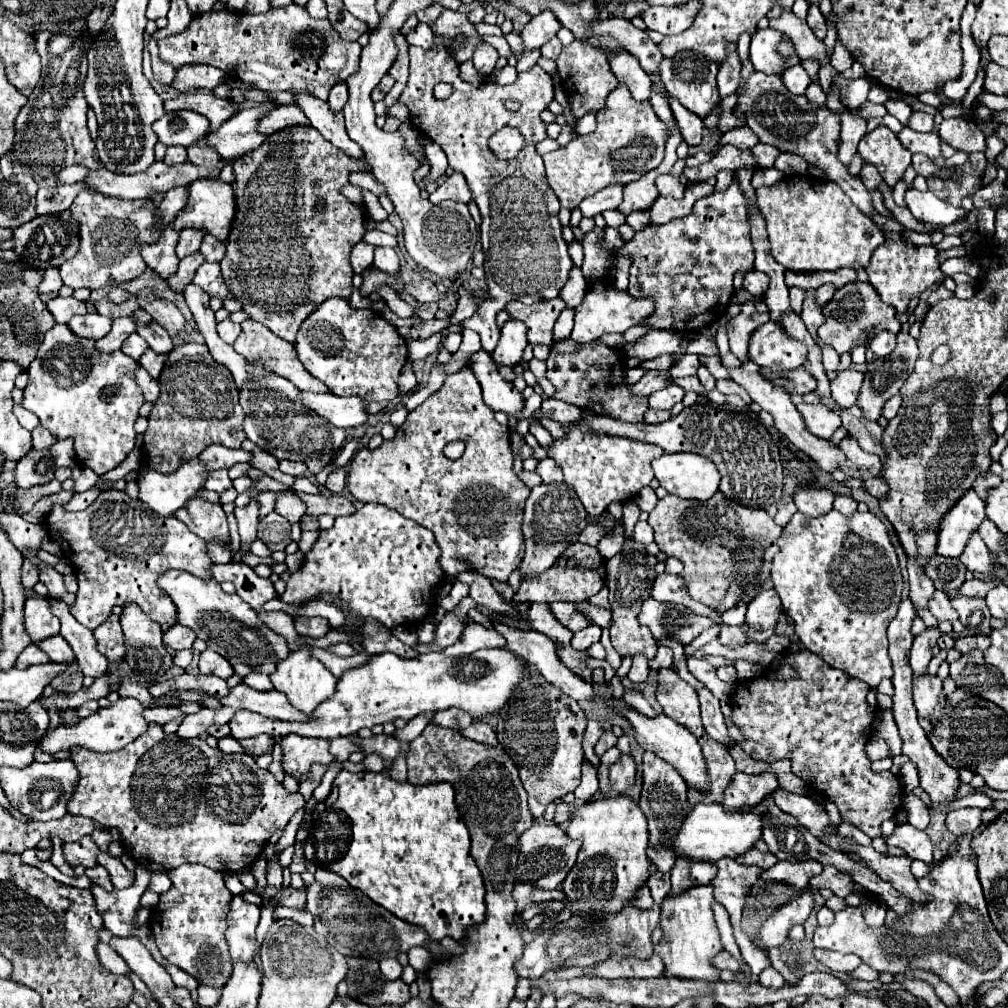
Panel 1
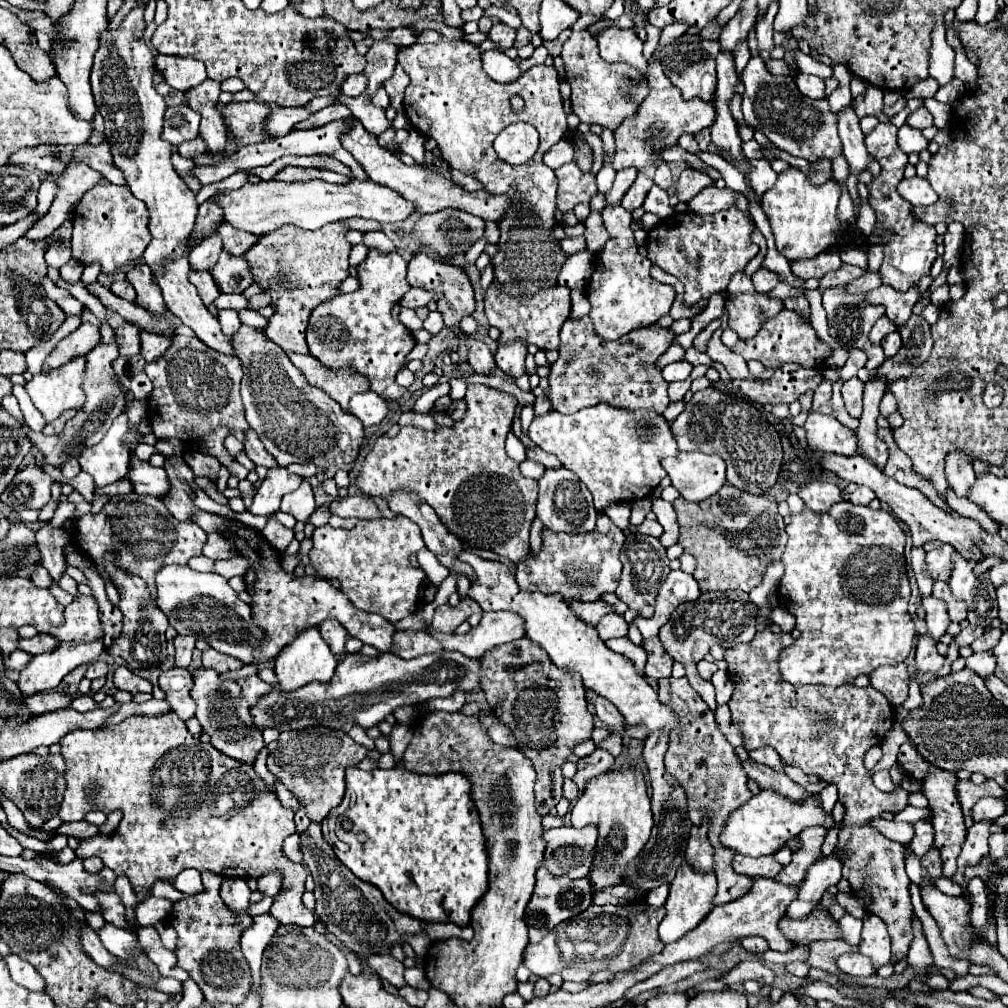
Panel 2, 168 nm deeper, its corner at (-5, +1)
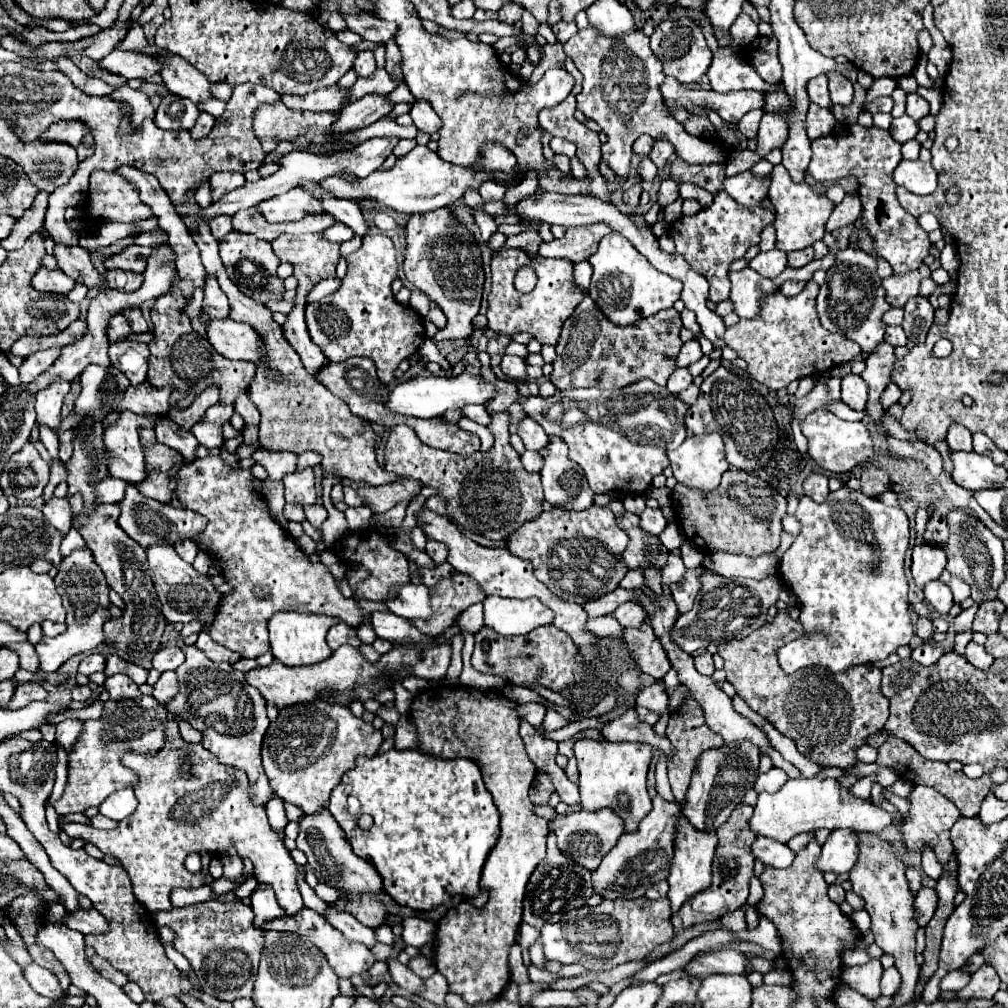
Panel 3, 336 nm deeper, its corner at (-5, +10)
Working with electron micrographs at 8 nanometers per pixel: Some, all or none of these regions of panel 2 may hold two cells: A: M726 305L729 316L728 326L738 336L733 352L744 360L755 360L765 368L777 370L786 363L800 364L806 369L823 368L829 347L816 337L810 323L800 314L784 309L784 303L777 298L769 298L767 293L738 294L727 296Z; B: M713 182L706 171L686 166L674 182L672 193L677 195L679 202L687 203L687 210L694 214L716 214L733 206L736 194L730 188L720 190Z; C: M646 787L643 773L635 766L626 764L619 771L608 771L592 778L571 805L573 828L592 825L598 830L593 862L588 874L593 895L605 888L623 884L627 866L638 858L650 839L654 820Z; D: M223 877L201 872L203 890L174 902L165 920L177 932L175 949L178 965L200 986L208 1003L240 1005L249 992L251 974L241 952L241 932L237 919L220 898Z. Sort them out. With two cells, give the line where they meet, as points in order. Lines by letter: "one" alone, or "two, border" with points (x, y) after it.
A: two, border (783, 309), (769, 317), (752, 337), (745, 340), (739, 339)
B: two, border (712, 185), (704, 187), (692, 199), (686, 202)
C: one
D: one

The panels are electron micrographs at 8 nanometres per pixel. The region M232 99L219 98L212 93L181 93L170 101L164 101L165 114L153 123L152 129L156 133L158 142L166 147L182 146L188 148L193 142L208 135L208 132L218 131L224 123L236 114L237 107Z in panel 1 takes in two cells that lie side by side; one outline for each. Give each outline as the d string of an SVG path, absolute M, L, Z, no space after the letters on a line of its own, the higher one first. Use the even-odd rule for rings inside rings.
M188 91L170 101L164 101L164 108L165 112L189 110L204 115L209 120L210 132L214 132L238 112L235 104L232 99L221 99L212 93Z
M172 111L165 112L161 119L153 123L152 129L157 135L158 142L166 147L188 148L193 142L208 135L210 123L204 115L195 111Z

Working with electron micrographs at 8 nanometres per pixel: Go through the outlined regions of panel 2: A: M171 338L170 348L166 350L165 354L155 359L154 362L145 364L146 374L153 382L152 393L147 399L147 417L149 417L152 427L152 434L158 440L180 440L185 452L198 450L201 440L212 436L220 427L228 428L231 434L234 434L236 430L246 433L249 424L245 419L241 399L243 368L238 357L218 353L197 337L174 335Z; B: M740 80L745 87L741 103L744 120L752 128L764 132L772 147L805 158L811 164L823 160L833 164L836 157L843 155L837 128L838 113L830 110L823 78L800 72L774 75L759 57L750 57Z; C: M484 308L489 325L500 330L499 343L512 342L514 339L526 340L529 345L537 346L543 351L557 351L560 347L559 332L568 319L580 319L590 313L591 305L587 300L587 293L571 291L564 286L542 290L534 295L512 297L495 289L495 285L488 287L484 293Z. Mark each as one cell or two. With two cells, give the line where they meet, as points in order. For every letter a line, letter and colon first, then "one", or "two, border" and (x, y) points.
A: one
B: two, border (794, 75), (795, 85), (801, 93), (814, 98), (825, 97)
C: two, border (571, 291), (570, 305), (569, 318)

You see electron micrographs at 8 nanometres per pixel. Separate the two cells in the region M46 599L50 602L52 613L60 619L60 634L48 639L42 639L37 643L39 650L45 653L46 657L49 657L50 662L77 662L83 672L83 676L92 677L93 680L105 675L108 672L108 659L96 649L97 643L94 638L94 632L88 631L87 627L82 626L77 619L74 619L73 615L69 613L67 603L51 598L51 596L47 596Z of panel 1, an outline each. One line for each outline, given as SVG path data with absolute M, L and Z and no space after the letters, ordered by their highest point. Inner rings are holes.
M47 596L52 613L60 619L60 634L65 642L73 649L74 662L79 664L83 676L93 680L102 677L108 672L108 659L97 650L94 632L74 619L69 613L69 606L64 601Z
M61 634L42 639L42 641L37 643L37 647L39 647L41 652L45 653L46 657L49 657L50 662L74 662L73 649L65 642Z

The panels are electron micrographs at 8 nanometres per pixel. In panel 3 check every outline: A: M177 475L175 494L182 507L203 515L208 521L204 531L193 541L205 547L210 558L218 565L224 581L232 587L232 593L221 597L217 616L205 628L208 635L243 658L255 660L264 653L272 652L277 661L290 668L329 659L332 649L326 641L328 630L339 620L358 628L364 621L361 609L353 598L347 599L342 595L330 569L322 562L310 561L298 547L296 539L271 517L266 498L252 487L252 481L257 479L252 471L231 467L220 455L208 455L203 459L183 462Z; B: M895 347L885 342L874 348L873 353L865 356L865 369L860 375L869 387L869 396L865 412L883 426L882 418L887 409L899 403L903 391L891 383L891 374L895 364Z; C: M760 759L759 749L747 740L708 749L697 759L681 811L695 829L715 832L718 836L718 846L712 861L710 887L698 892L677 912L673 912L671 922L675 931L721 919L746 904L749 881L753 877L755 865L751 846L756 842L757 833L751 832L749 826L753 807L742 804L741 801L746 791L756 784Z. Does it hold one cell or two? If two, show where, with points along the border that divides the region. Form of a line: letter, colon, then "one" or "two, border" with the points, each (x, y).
A: two, border (338, 620), (328, 614), (278, 610), (267, 621), (268, 641), (271, 651)
B: two, border (890, 381), (881, 392), (879, 399), (881, 407), (885, 411)
C: two, border (741, 803), (731, 811), (729, 817), (715, 832)

